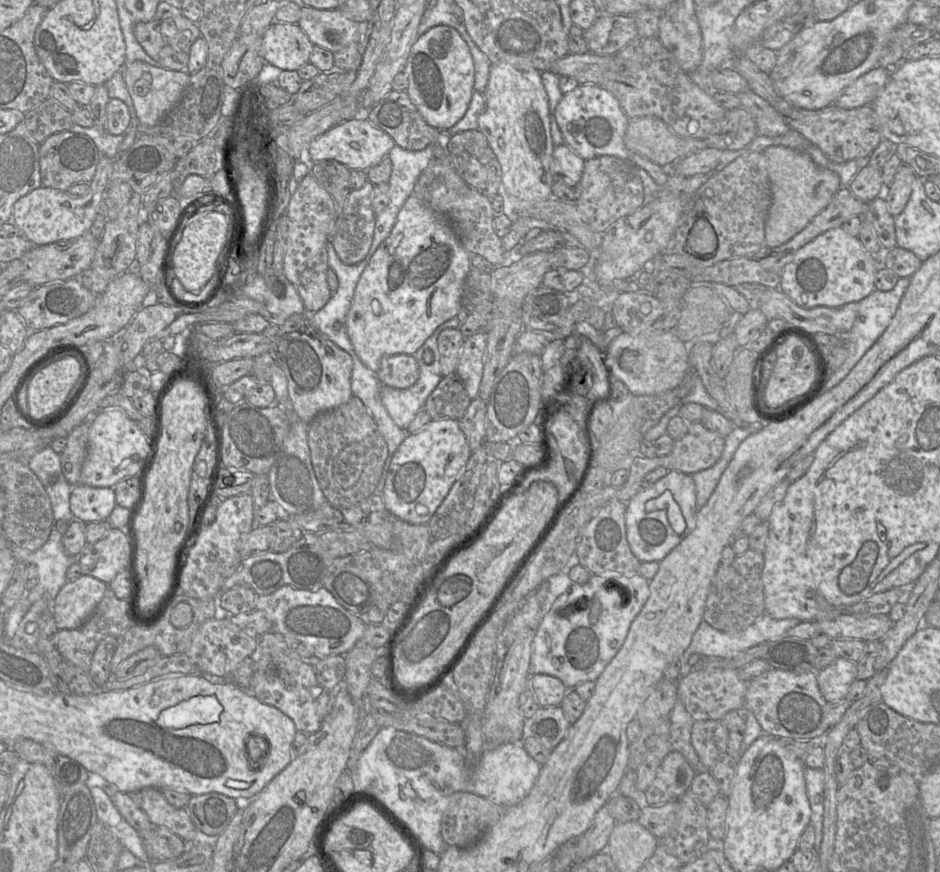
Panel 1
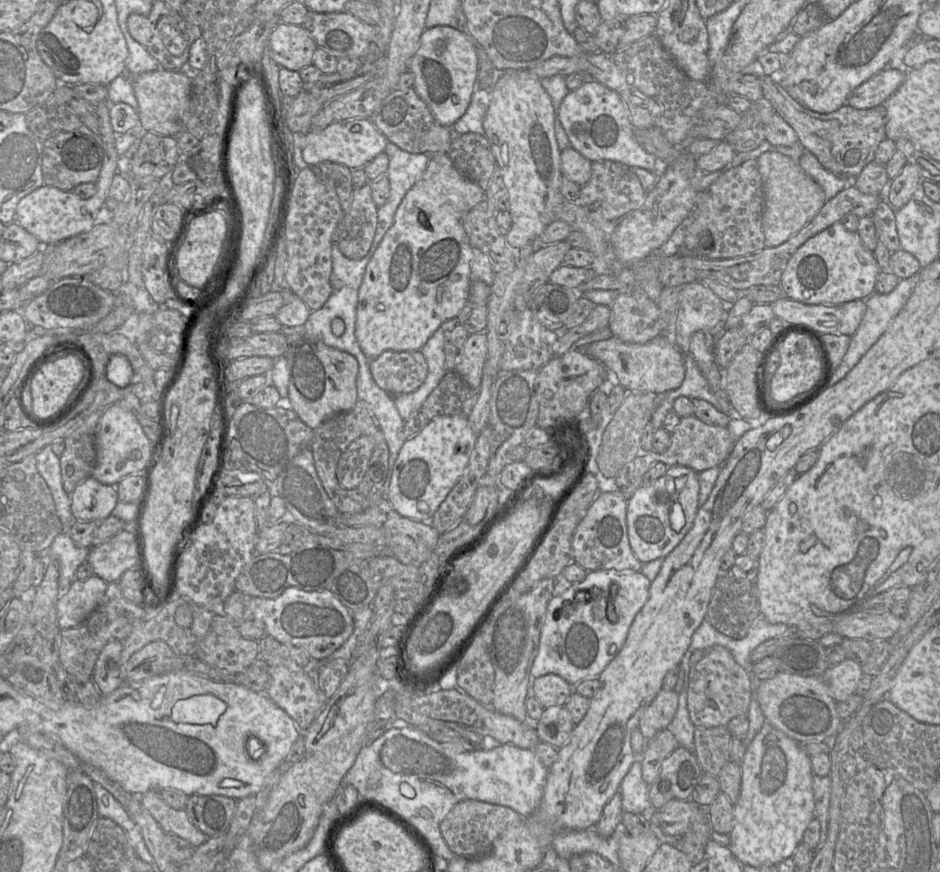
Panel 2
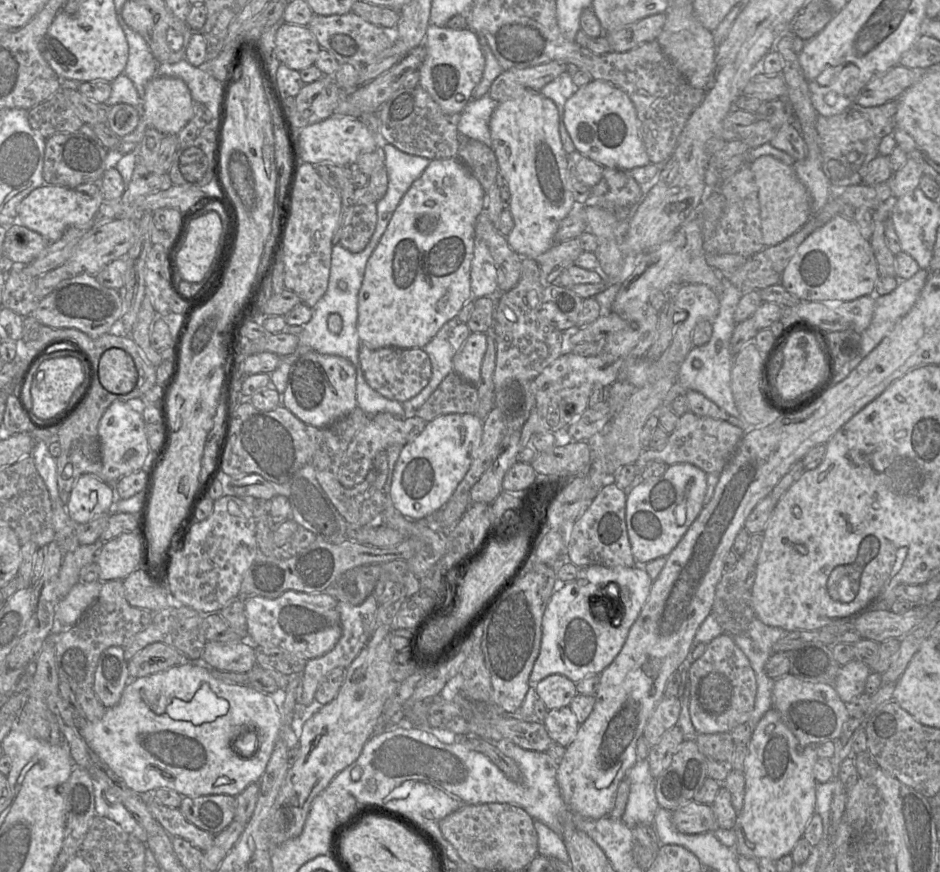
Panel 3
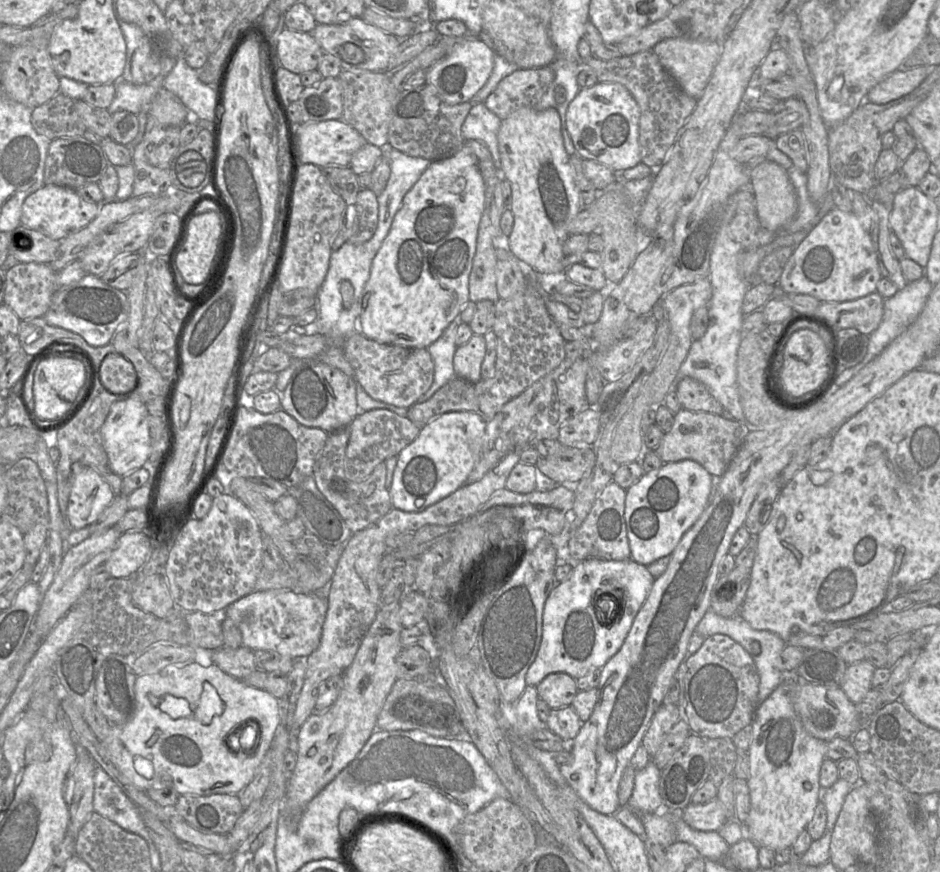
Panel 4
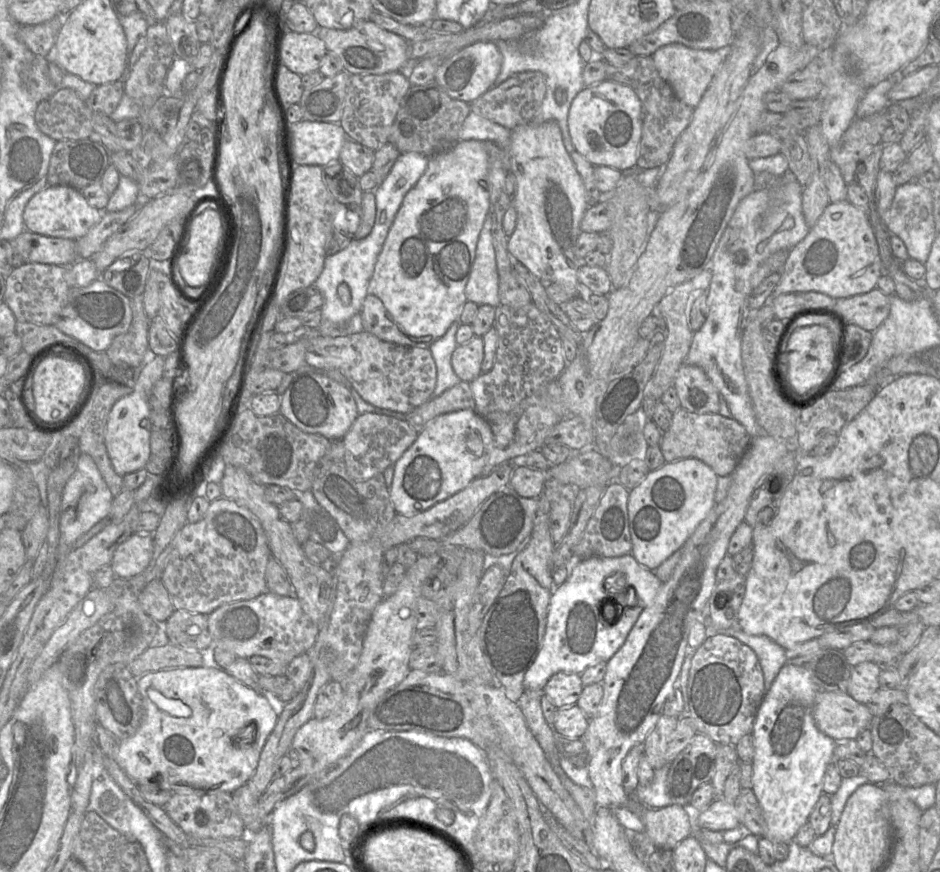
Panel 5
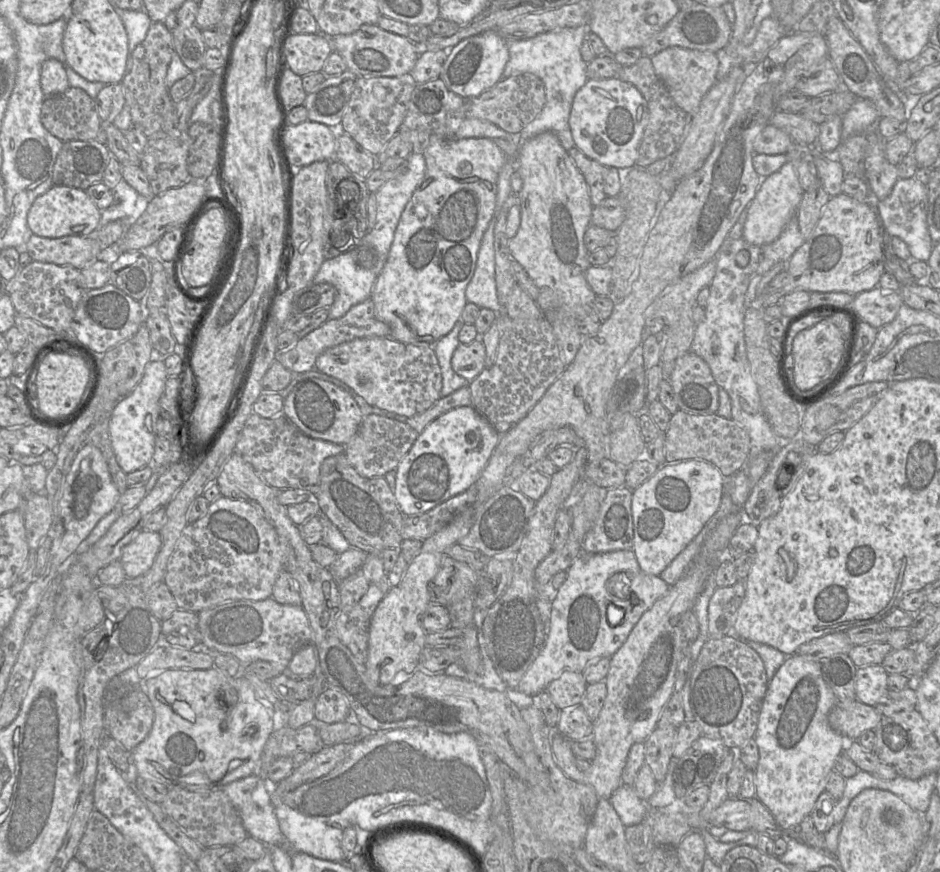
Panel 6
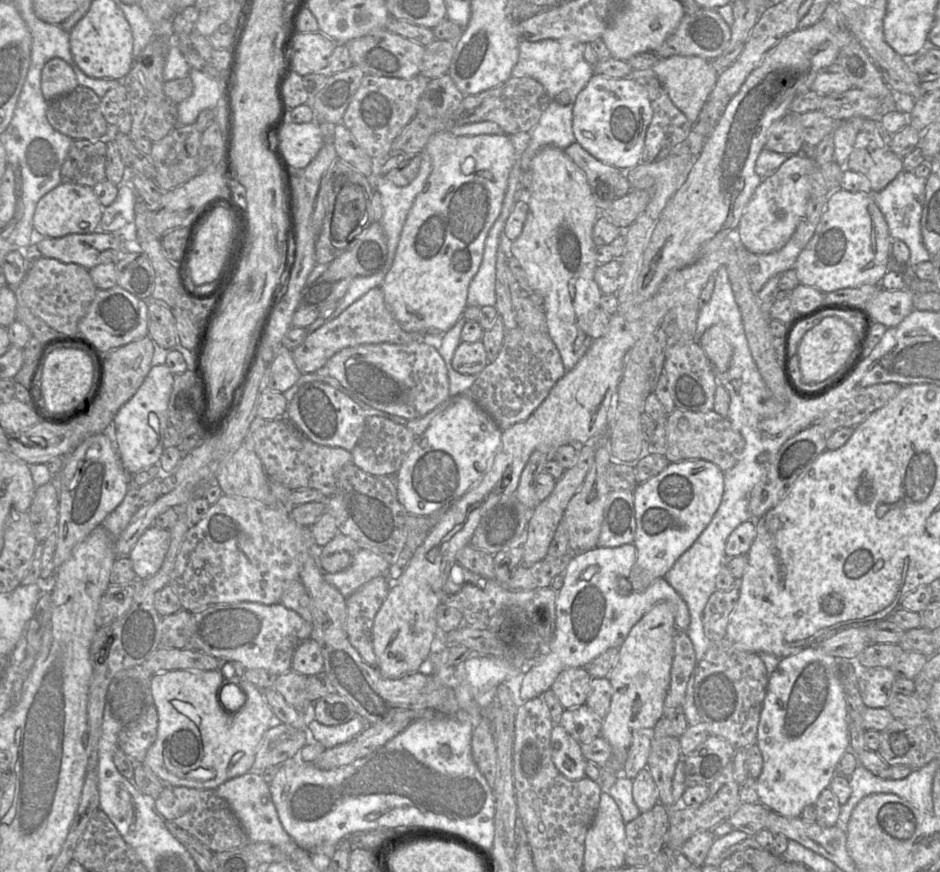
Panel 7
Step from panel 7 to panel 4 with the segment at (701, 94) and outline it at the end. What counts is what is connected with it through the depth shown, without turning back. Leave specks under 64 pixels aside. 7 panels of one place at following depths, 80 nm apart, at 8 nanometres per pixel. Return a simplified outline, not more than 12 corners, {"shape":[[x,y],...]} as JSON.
{"shape":[[665,38],[652,50],[683,92],[699,99],[722,42]]}

